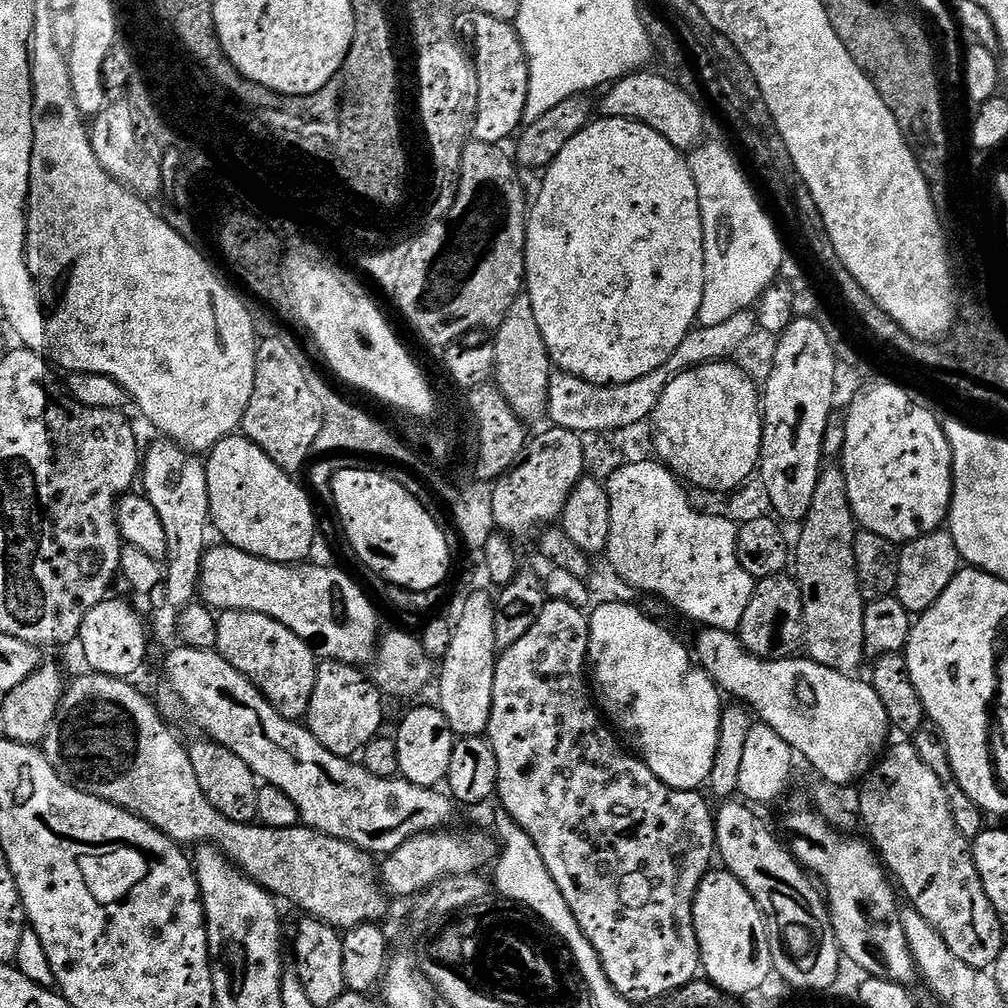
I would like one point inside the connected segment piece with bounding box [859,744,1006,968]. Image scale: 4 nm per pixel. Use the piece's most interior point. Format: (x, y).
(912, 830)

